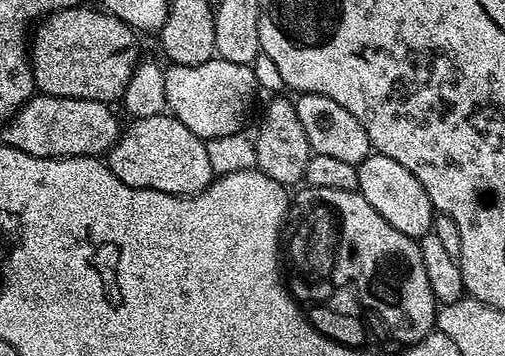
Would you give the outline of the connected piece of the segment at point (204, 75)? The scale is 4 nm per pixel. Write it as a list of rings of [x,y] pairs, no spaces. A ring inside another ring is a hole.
[[[215,57],[201,65],[176,66],[169,64],[164,69],[164,92],[167,110],[204,141],[239,134],[243,130],[244,117],[247,115],[254,93],[257,91],[255,73],[249,64],[224,61]]]

